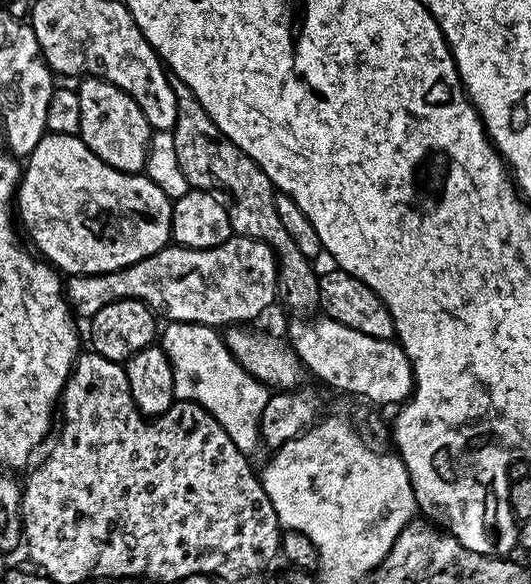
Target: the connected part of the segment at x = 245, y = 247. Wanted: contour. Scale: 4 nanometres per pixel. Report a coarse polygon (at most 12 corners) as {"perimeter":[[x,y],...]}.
{"perimeter":[[237,234],[65,283],[79,317],[139,299],[164,320],[250,324],[275,250]]}

